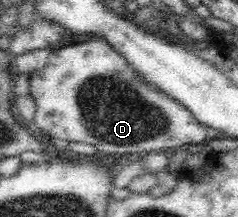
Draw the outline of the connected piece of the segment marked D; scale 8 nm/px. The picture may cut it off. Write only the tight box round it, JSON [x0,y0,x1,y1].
[28,37,209,157]

